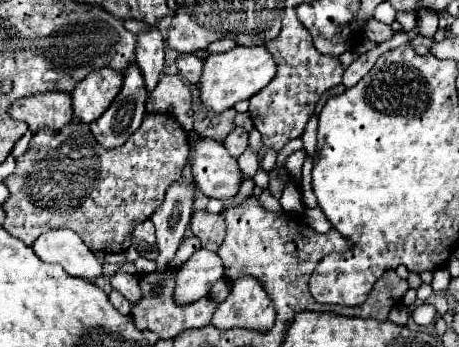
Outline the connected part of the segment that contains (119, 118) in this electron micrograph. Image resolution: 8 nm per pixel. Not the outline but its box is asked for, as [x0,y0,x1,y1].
[90,65,148,149]

